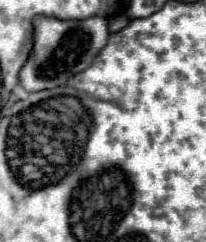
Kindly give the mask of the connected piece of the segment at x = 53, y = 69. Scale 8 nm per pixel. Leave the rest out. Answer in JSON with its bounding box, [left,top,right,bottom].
[19,17,109,91]

